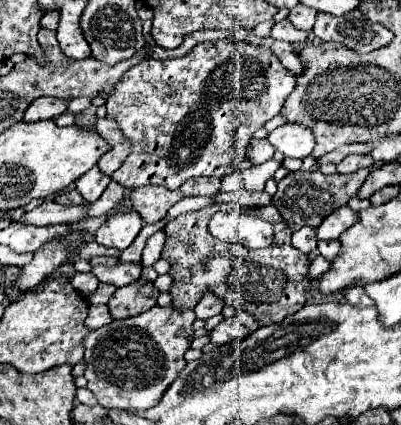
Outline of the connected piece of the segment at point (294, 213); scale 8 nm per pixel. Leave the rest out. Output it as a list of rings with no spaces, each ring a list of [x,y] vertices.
[[[376,162],[372,168],[358,170],[354,174],[346,174],[346,176],[344,174],[330,174],[330,176],[326,176],[326,174],[322,174],[318,170],[312,170],[312,172],[304,172],[304,170],[290,172],[284,180],[278,182],[278,190],[272,196],[272,204],[278,208],[280,216],[288,224],[288,228],[292,228],[292,230],[300,230],[302,226],[318,228],[322,218],[332,214],[336,208],[346,206],[348,200],[358,194],[358,190],[364,184],[368,172],[372,172],[374,168],[378,168],[382,164],[384,162]]]

